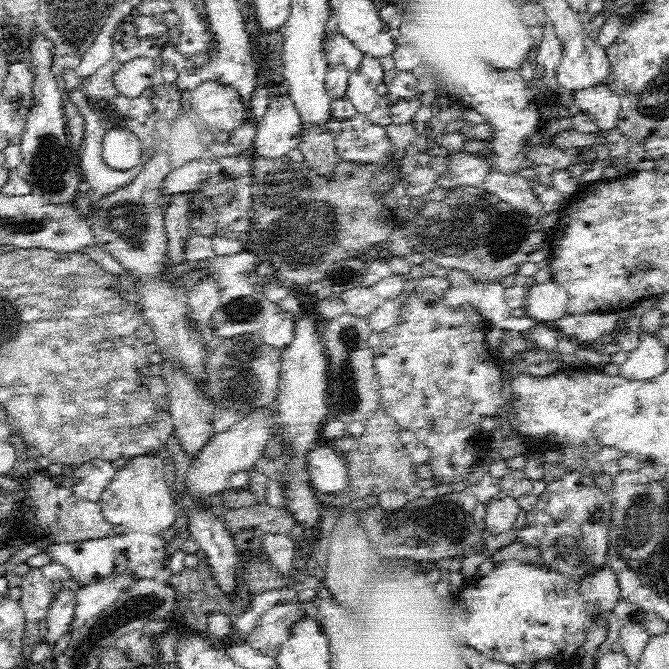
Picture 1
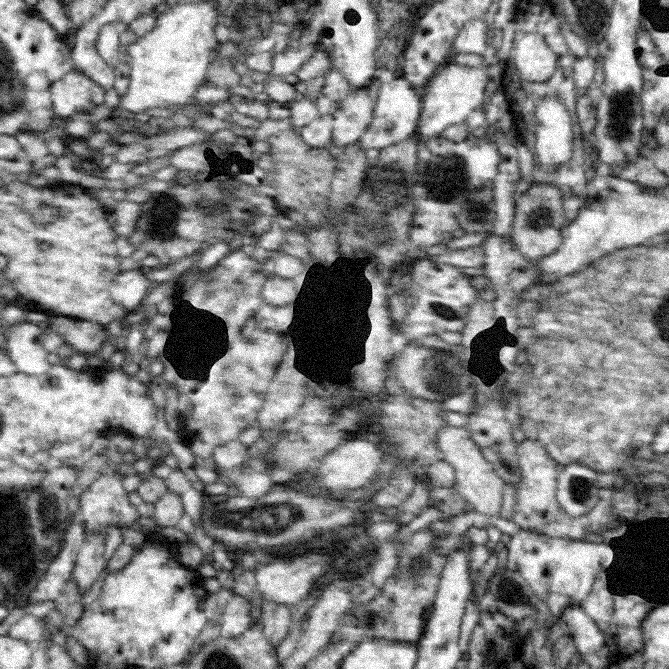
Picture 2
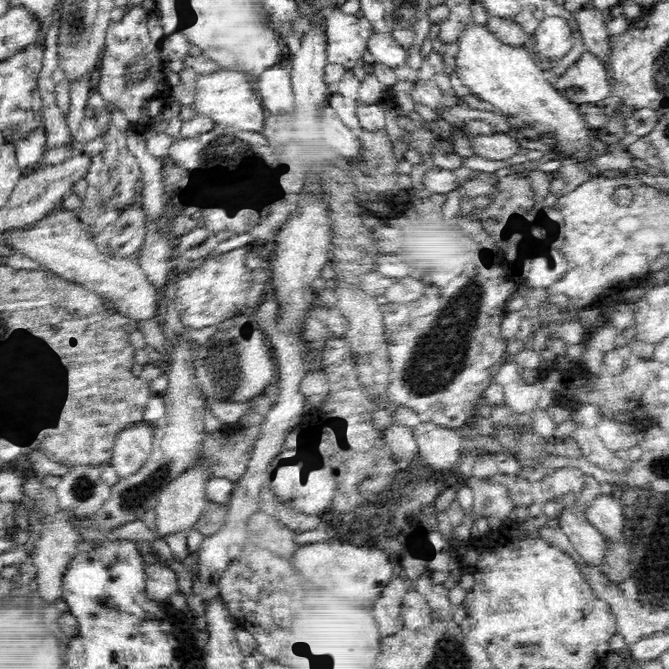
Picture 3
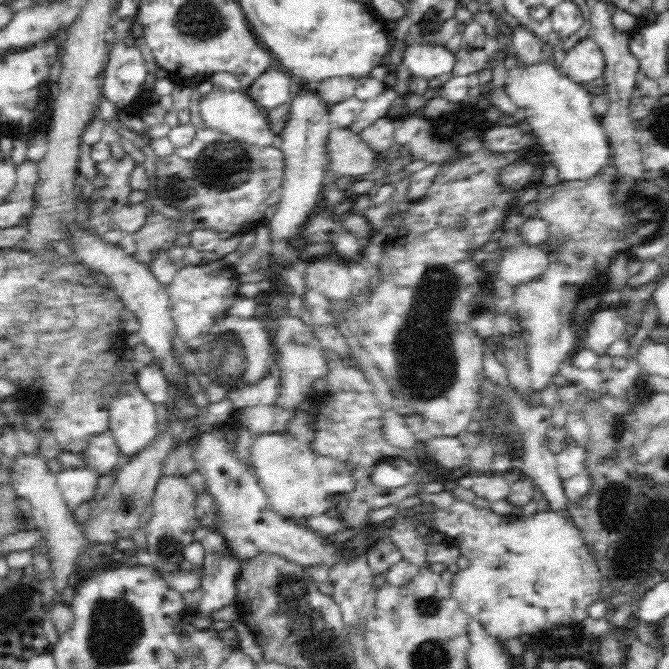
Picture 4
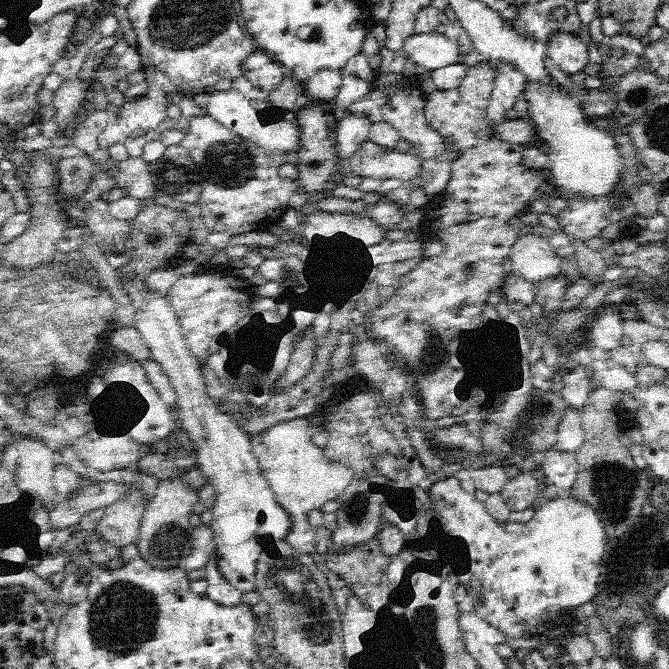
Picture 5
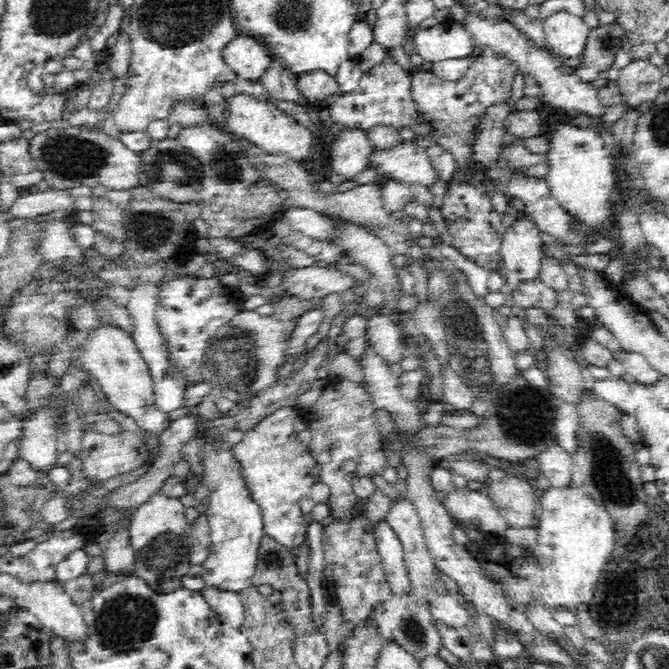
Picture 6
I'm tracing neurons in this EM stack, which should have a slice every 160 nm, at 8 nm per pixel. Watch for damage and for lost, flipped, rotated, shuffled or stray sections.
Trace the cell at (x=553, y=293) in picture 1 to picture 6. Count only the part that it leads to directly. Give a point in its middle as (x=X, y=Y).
(x=521, y=255)

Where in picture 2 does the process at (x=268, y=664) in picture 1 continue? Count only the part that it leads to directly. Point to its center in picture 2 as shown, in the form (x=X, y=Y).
(x=436, y=656)

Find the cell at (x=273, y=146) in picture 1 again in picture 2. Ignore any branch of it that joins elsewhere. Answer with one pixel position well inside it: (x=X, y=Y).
(x=395, y=118)

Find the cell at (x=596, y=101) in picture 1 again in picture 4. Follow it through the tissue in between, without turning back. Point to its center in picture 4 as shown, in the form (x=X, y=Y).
(x=585, y=63)

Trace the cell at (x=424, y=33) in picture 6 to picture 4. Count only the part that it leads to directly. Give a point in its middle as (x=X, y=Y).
(x=425, y=60)

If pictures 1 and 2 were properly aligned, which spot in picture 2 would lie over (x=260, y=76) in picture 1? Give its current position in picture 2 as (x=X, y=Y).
(x=416, y=69)

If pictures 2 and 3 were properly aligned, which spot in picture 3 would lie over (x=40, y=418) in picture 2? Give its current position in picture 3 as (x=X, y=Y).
(x=641, y=414)

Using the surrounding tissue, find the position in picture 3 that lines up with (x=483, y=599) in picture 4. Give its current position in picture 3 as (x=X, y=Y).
(x=494, y=626)

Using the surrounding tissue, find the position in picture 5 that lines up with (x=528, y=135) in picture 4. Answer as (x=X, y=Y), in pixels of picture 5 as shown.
(x=527, y=137)

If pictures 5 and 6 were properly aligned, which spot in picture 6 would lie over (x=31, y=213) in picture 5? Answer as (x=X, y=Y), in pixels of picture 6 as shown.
(x=27, y=202)

